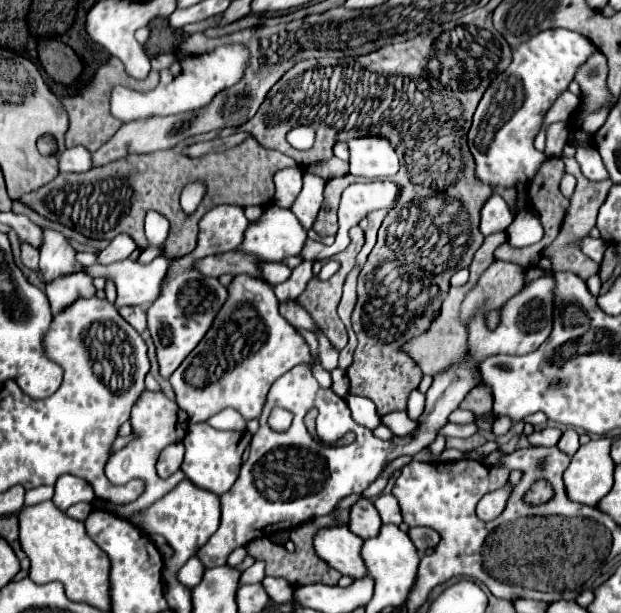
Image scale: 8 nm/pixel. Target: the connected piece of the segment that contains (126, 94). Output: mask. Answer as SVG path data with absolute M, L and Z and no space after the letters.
M242 45L218 47L218 49L198 55L198 57L184 57L184 59L176 61L172 67L160 71L160 85L154 91L136 93L126 87L116 87L112 93L114 117L128 123L128 121L144 119L146 115L156 115L156 113L158 115L174 115L174 113L200 109L200 107L208 105L210 99L218 91L232 87L242 77L242 71L248 65L246 61L248 61L248 51Z

